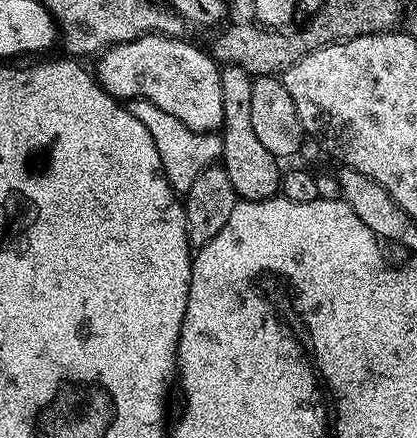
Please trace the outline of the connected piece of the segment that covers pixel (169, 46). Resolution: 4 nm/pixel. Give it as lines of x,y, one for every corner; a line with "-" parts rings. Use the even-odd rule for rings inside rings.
148,32
114,43
99,62
99,85
114,98
151,102
174,118
179,118
179,110
207,110
211,102
207,102
206,92
201,88
199,98
195,98
195,92
187,90
187,78
183,78
183,86
179,86
179,74
211,74
217,64
204,49
198,50
171,36
167,32
-
179,66
183,66
183,70
179,70

